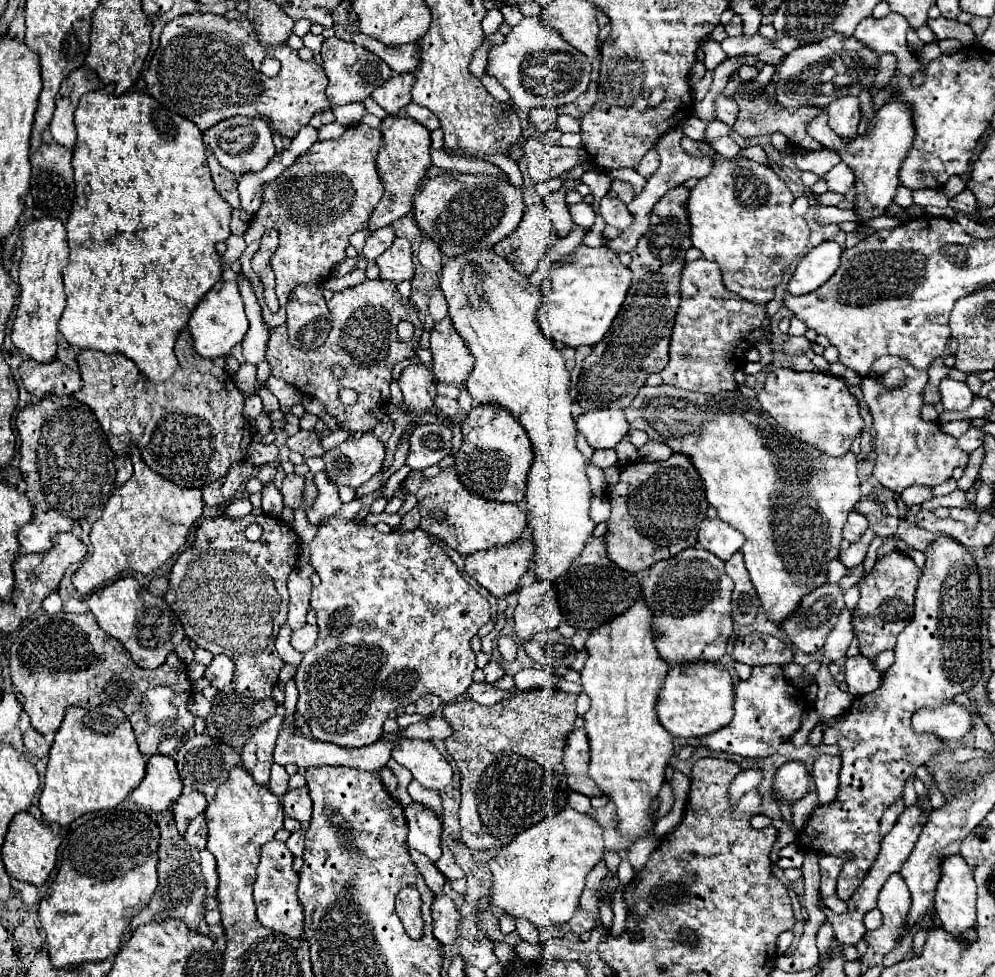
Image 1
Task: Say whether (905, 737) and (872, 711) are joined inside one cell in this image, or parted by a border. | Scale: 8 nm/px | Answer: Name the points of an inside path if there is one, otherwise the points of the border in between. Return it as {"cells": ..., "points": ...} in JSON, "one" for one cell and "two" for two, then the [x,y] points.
{"cells":"one","points":[[906,736],[891,723],[885,728]]}

